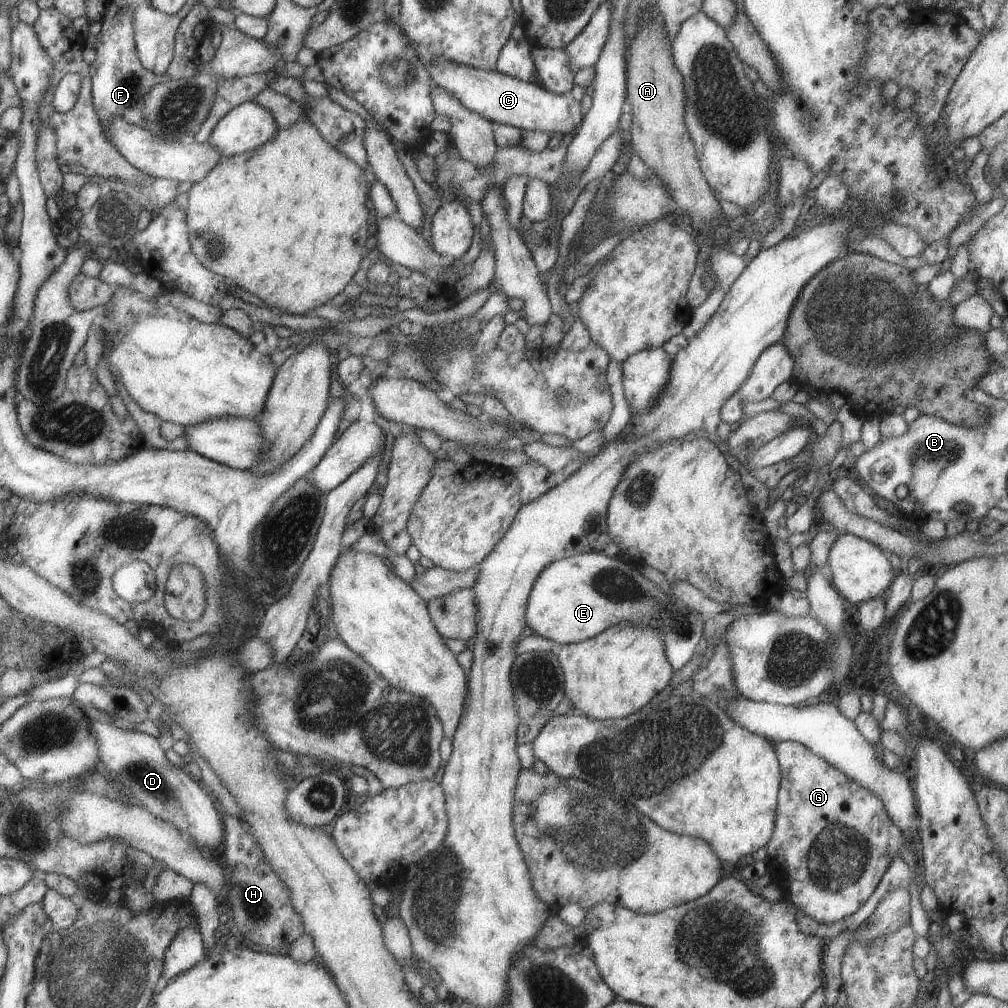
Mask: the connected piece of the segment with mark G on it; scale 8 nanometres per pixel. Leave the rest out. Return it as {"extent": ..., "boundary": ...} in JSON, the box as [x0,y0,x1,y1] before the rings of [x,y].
{"extent":[765,741,910,924],"boundary":[[[789,741],[773,744],[780,766],[774,831],[765,844],[766,870],[770,882],[779,887],[797,909],[821,924],[851,916],[875,890],[887,867],[910,836],[901,832],[887,816],[882,802],[869,790],[847,778],[840,770],[815,756],[808,748]]]}

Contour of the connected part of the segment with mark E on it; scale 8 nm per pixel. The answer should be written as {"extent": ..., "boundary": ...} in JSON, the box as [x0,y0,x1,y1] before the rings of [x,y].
{"extent":[525,552,705,671],"boundary":[[[598,552],[581,553],[548,564],[535,579],[525,605],[530,633],[560,645],[586,641],[621,621],[655,627],[664,640],[664,653],[673,671],[695,653],[705,622],[679,599],[667,598],[634,567]]]}

